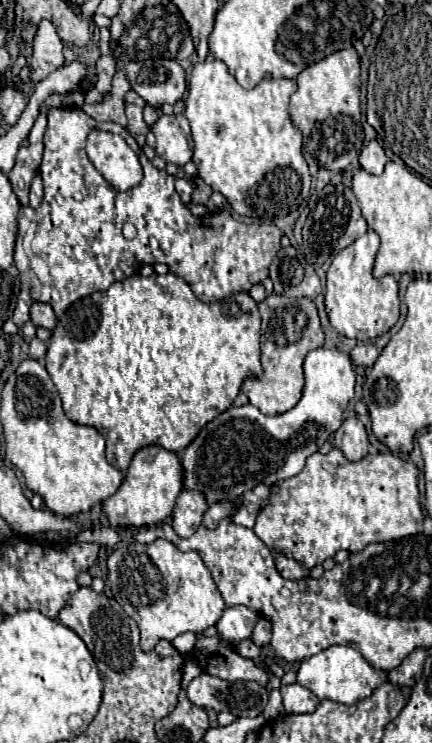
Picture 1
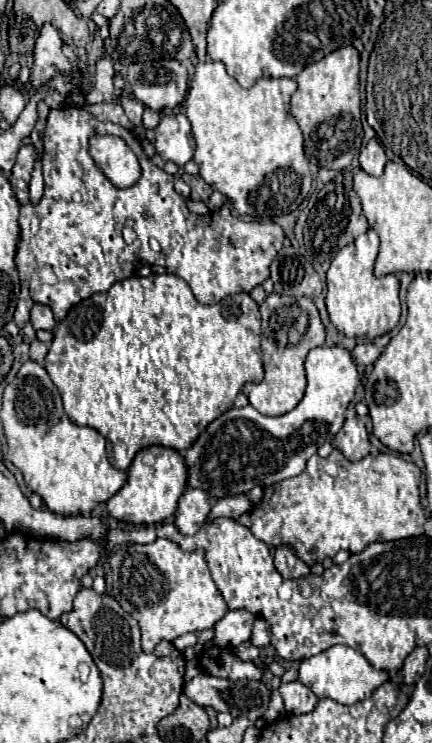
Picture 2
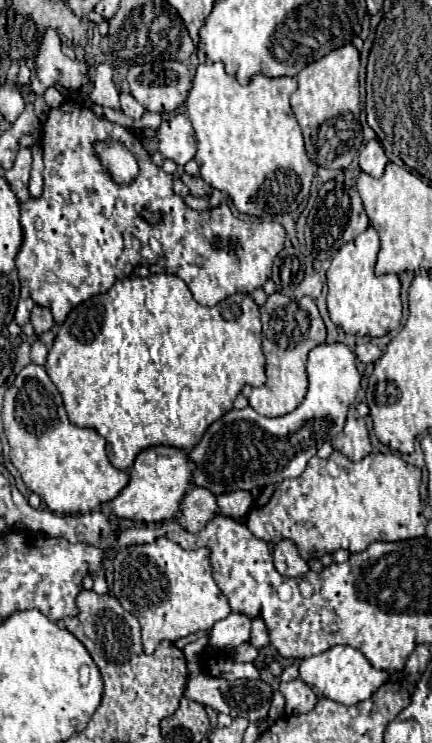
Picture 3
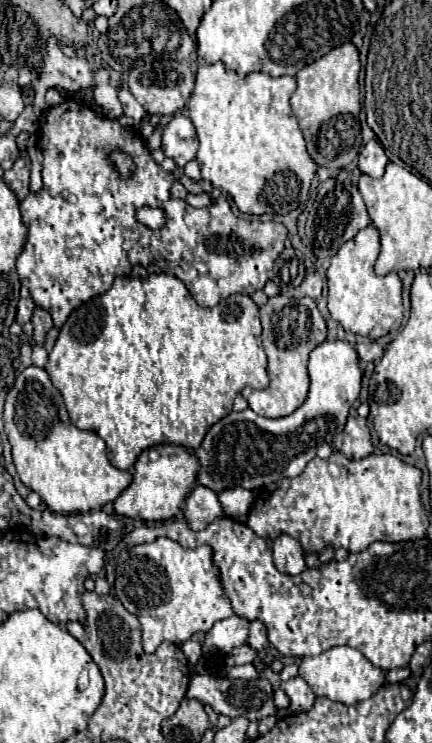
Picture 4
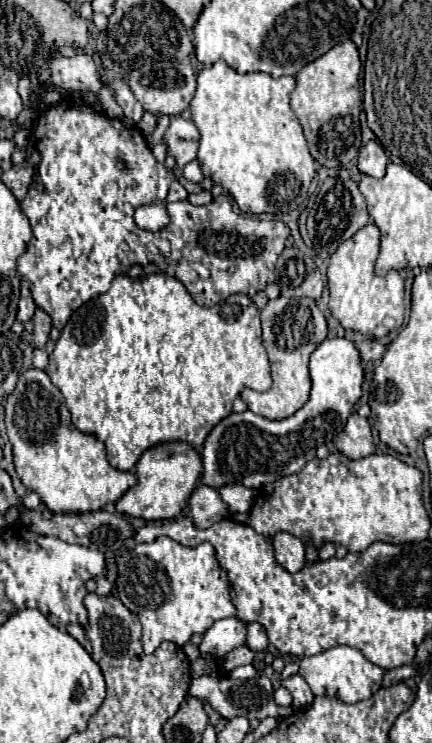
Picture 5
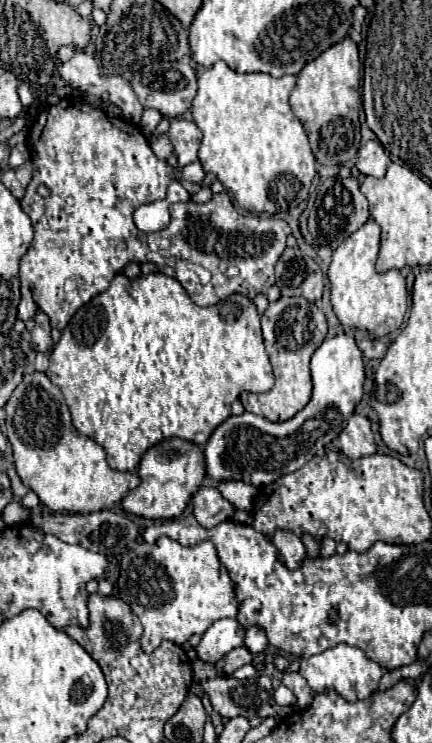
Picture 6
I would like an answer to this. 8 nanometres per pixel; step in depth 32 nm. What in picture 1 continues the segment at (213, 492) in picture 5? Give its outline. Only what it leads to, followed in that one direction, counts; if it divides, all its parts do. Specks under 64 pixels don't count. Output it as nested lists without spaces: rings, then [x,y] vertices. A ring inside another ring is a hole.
[[[182,490],[180,496],[176,498],[176,508],[172,512],[172,526],[178,536],[188,538],[192,536],[200,524],[202,516],[210,508],[206,496],[198,490]]]

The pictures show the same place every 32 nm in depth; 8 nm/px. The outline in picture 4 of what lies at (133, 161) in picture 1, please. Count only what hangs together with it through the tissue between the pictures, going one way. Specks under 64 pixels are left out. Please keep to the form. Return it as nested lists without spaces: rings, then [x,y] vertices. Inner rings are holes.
[[[114,152],[110,158],[116,164],[120,176],[128,176],[132,172],[132,162],[130,162],[130,158],[124,152]]]

